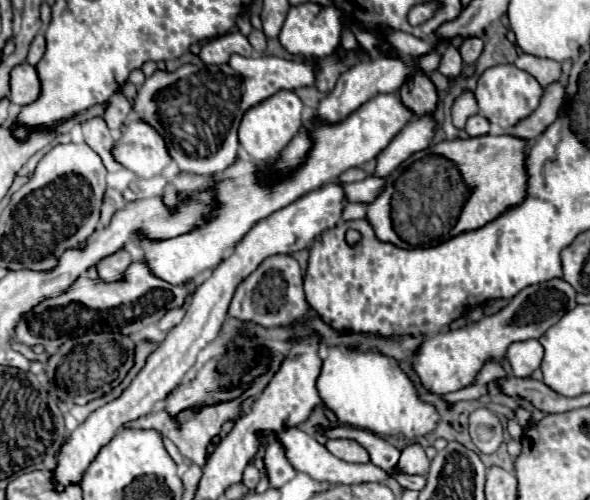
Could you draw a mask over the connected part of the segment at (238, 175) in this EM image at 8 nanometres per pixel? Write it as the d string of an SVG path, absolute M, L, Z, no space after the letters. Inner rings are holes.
M397 92L391 94L377 94L369 102L365 102L357 112L353 112L347 120L339 122L337 126L315 126L311 130L313 136L313 148L307 156L305 166L301 166L291 178L275 184L275 186L261 186L259 184L259 166L257 162L237 160L233 166L229 166L223 174L217 174L217 200L219 208L215 210L213 220L209 220L203 228L177 236L173 240L163 242L149 242L141 240L139 244L145 250L145 260L151 268L151 272L171 284L183 284L187 280L193 280L199 274L211 272L225 256L227 248L233 248L261 218L267 218L275 210L285 208L287 204L295 202L303 194L321 188L323 184L335 182L337 176L349 168L361 166L373 158L399 134L399 130L413 118L415 114L399 100Z

